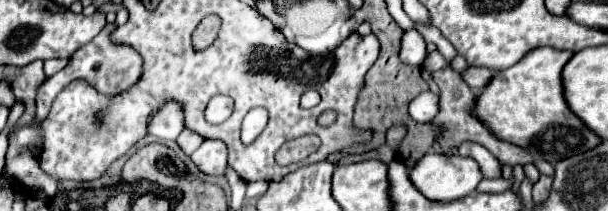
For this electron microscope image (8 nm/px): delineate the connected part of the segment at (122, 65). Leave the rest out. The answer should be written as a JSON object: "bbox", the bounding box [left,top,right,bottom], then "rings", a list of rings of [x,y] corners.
{"bbox":[37,23,141,123],"rings":[[[111,23],[103,29],[103,33],[97,35],[97,39],[93,39],[91,43],[83,45],[79,51],[73,53],[73,57],[69,59],[67,67],[61,69],[59,73],[55,73],[53,77],[47,77],[39,91],[37,91],[37,121],[43,123],[45,115],[49,113],[49,107],[51,107],[51,101],[55,99],[55,95],[61,93],[63,87],[67,87],[71,81],[75,79],[83,79],[87,81],[89,85],[93,85],[101,95],[105,97],[113,97],[113,95],[119,95],[121,91],[125,91],[125,87],[131,87],[137,77],[141,75],[141,55],[137,55],[137,51],[133,51],[131,47],[125,47],[125,45],[115,45],[111,43],[109,35],[113,33],[117,25]]]}

